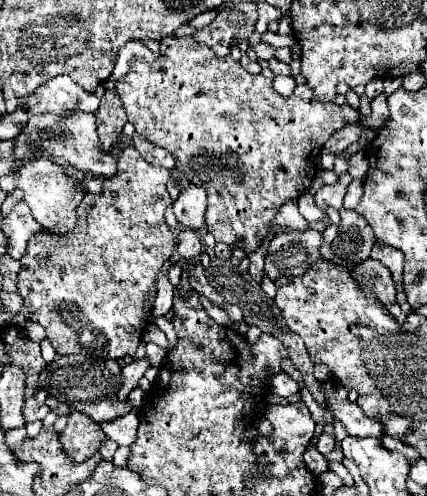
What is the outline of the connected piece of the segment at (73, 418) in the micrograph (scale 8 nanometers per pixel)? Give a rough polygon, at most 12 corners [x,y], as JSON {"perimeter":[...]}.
{"perimeter":[[72,411],[60,443],[72,463],[106,439],[100,425]]}

